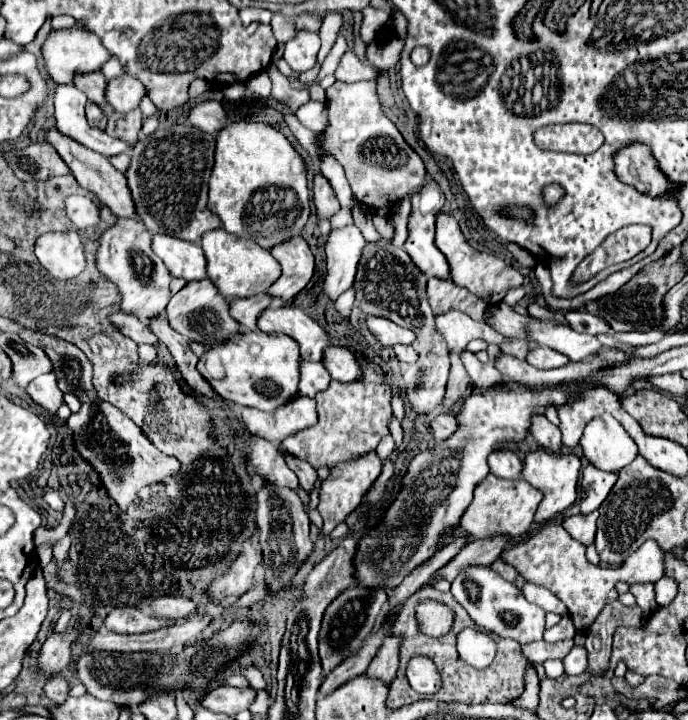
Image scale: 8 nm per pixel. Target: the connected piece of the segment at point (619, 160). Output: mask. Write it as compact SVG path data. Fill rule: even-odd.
M631 144L623 148L615 156L615 172L619 180L651 196L661 196L667 192L667 180L659 172L651 150L645 144Z

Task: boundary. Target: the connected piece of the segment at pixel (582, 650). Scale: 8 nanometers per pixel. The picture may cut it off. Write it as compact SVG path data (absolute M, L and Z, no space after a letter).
M574 646L573 650L571 650L571 652L565 656L562 661L564 664L565 674L570 673L573 674L570 676L579 676L579 674L583 674L588 667L587 650L584 646Z

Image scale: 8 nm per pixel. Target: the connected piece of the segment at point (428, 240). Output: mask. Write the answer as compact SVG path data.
M429 180L419 192L415 192L411 196L411 204L413 204L413 214L409 220L409 238L405 242L405 252L411 256L411 260L415 262L415 266L425 274L425 276L439 276L439 278L449 278L449 264L447 258L443 256L443 252L439 252L439 248L435 248L435 214L443 208L445 196L439 188L439 184L435 180Z

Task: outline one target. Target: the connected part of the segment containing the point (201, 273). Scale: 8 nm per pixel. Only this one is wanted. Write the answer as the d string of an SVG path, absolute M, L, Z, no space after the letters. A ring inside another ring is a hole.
M155 234L153 252L165 262L171 276L183 278L189 282L205 278L205 256L201 246L173 236Z

